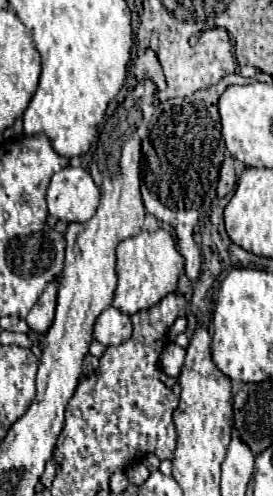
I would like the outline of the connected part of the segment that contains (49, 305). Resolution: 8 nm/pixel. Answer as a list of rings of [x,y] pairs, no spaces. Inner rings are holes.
[[[51,282],[47,284],[47,288],[43,290],[37,304],[31,308],[27,316],[27,324],[33,332],[45,334],[49,330],[55,316],[55,304],[57,304],[57,282]]]

